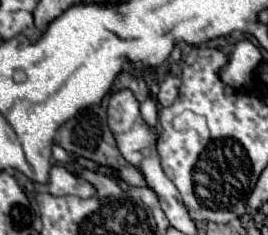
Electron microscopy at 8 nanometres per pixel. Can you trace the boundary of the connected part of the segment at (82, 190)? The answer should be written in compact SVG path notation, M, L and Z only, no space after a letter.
M52 166L50 170L50 180L46 190L52 196L68 196L68 194L76 194L80 198L88 198L94 194L94 188L84 182L82 178L76 178L72 172L68 172L64 166Z

